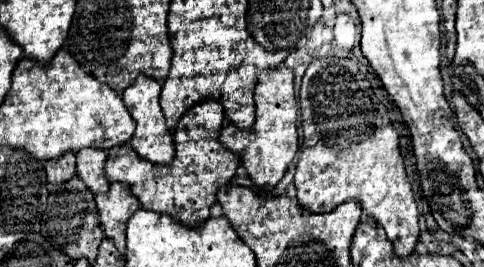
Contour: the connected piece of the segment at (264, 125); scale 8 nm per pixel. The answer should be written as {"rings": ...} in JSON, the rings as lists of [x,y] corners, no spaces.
{"rings":[[[284,66],[272,72],[262,72],[254,90],[254,102],[256,102],[256,120],[252,128],[254,140],[250,138],[250,144],[244,150],[236,150],[236,154],[240,156],[242,166],[246,168],[250,180],[254,182],[254,188],[272,190],[284,178],[298,150],[298,130],[296,130],[298,108],[294,98],[294,74]]]}

